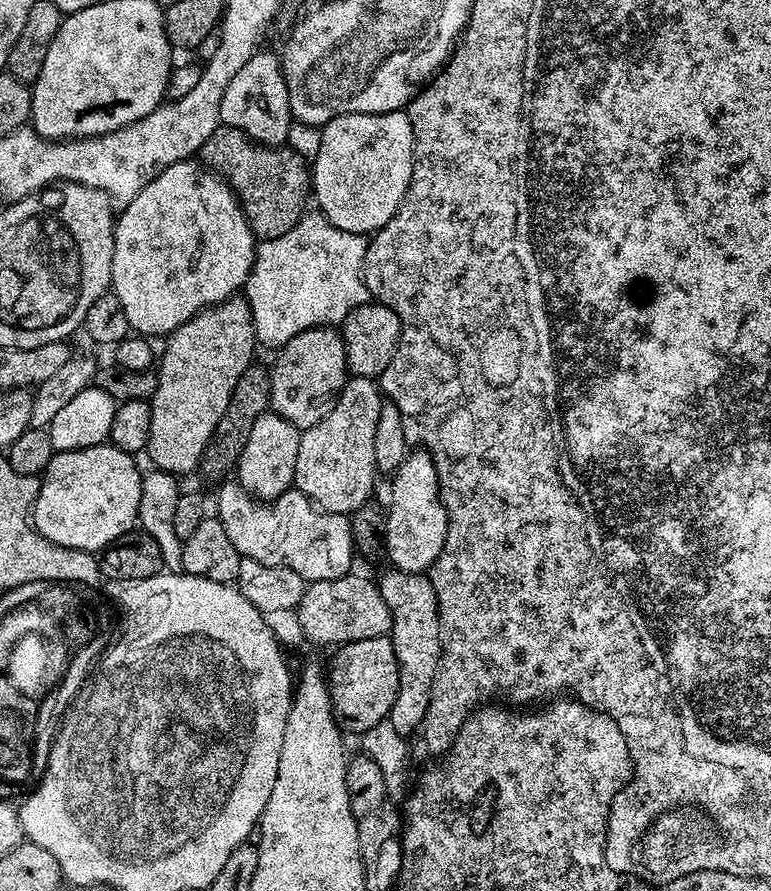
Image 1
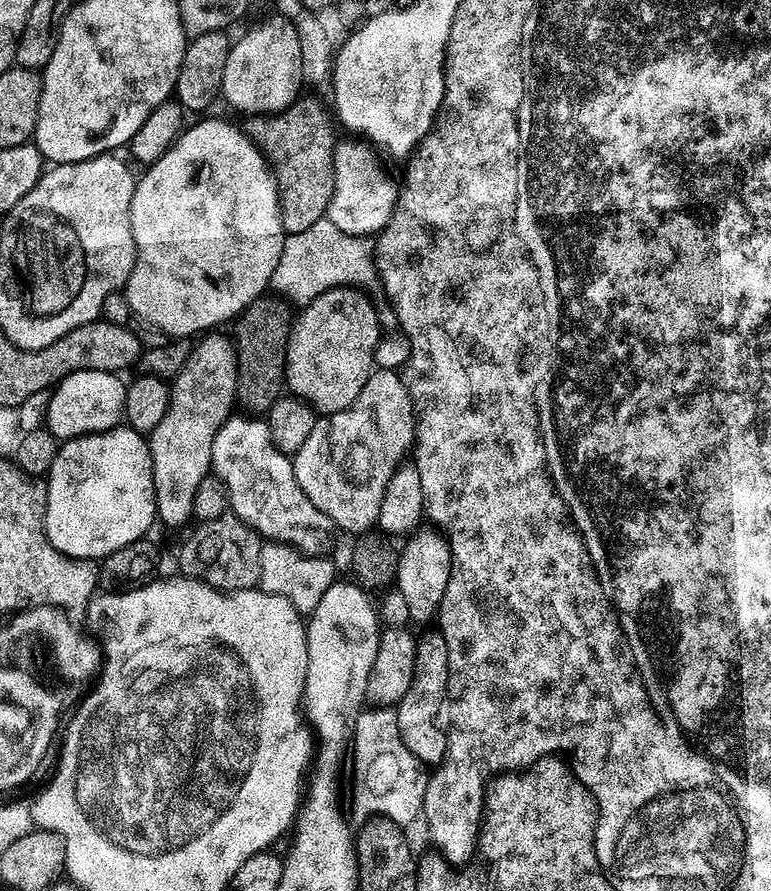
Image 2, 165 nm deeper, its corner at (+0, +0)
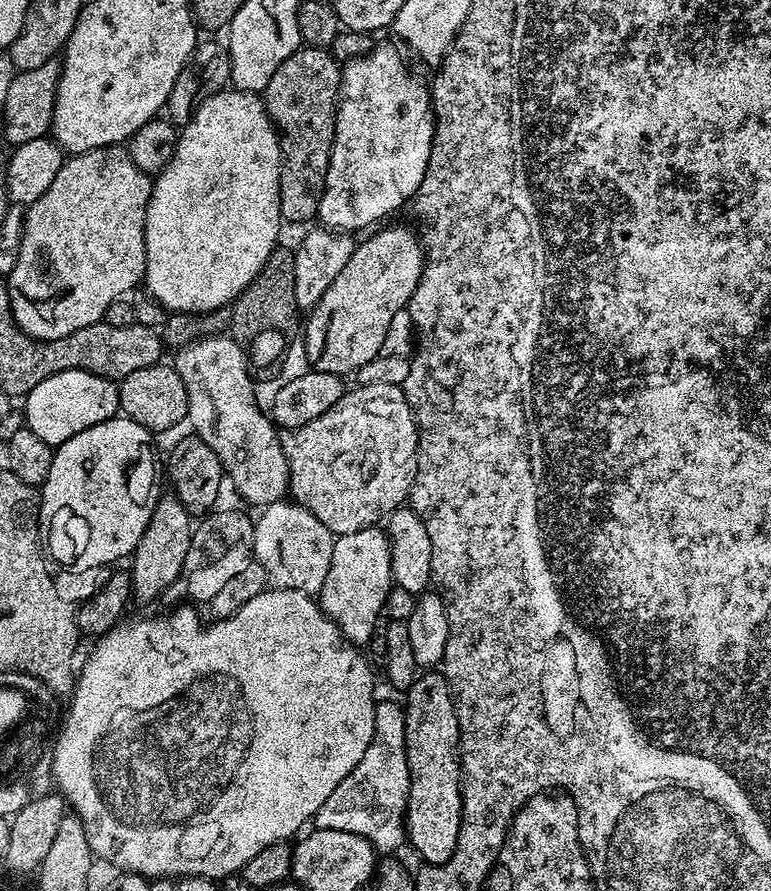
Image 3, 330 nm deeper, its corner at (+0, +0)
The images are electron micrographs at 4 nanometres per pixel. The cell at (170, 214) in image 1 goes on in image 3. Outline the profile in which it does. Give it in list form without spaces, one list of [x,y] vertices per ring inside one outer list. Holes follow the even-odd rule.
[[[225,90],[222,92],[216,92],[210,98],[206,98],[206,102],[202,102],[202,106],[198,106],[196,113],[192,115],[192,119],[187,124],[183,125],[179,129],[176,137],[176,149],[174,154],[170,158],[163,170],[161,170],[159,176],[155,177],[152,182],[152,193],[150,194],[150,202],[148,203],[148,209],[146,210],[146,222],[144,223],[144,245],[146,246],[146,262],[144,263],[144,279],[143,283],[146,285],[146,290],[154,299],[161,304],[165,310],[172,314],[207,314],[215,313],[218,308],[231,305],[235,301],[237,296],[241,296],[246,290],[246,286],[252,284],[252,279],[258,274],[258,270],[262,270],[262,266],[270,258],[272,252],[277,251],[278,244],[276,239],[280,236],[280,227],[282,227],[282,221],[280,219],[280,138],[276,134],[275,128],[272,126],[272,120],[268,117],[268,111],[264,108],[264,101],[255,92],[242,92],[239,90]]]

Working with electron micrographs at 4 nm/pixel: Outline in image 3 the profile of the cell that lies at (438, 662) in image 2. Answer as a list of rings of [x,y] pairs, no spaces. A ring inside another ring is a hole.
[[[424,670],[406,690],[408,696],[402,700],[404,710],[404,733],[406,734],[406,762],[410,774],[408,787],[408,808],[404,811],[406,840],[416,847],[424,864],[444,864],[454,854],[454,846],[460,833],[462,818],[462,760],[458,753],[462,748],[462,733],[458,726],[456,707],[452,691],[443,671]]]

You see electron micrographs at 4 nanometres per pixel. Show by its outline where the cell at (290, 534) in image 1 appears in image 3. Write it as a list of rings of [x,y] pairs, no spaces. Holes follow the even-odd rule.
[[[202,335],[184,344],[175,354],[174,367],[188,391],[187,423],[192,423],[191,431],[200,437],[214,454],[218,454],[227,479],[232,480],[236,492],[248,504],[267,506],[277,504],[289,495],[288,491],[288,454],[285,445],[280,445],[278,429],[272,422],[267,411],[260,409],[256,401],[256,392],[252,389],[250,373],[250,360],[245,349],[231,335]]]

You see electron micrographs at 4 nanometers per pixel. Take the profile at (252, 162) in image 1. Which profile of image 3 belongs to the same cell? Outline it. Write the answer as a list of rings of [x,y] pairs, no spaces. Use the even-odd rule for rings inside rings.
[[[301,46],[274,70],[274,78],[263,90],[264,108],[280,138],[281,221],[304,224],[317,219],[336,133],[341,75],[341,61],[327,47]]]

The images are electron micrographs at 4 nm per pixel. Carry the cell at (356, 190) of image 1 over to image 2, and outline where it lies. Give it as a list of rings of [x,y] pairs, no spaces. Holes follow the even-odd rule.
[[[348,140],[345,144],[343,141],[336,145],[334,180],[337,184],[350,180],[356,184],[356,194],[353,196],[350,192],[339,191],[329,211],[328,219],[338,230],[346,234],[371,237],[373,234],[380,233],[388,224],[390,214],[396,205],[398,184],[380,169],[379,162],[367,152],[369,149],[363,143],[360,144]]]

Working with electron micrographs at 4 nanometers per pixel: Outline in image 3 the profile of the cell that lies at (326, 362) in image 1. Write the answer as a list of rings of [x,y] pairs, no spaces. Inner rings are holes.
[[[383,228],[376,230],[381,232],[373,231],[373,236],[369,240],[360,240],[355,245],[346,266],[339,271],[334,282],[330,283],[329,289],[307,313],[308,325],[305,328],[303,325],[302,328],[304,352],[312,363],[309,365],[317,372],[329,372],[344,378],[347,377],[347,372],[348,375],[355,374],[362,366],[366,366],[366,362],[379,356],[394,314],[407,308],[408,300],[418,286],[424,269],[424,250],[419,235],[408,228]]]

